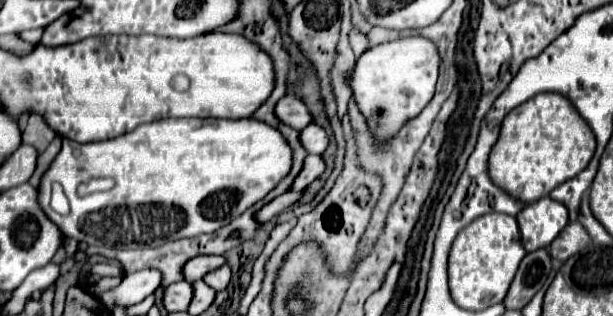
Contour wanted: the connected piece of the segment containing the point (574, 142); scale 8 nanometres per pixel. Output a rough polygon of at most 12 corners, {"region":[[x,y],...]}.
{"region":[[559,93],[505,115],[491,181],[533,203],[581,173],[595,137]]}

